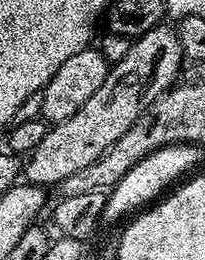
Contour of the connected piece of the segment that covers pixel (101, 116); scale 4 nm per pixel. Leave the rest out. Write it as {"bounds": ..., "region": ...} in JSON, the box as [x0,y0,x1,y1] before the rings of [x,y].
{"bounds":[22,25,186,187],"region":[[[155,25],[146,35],[135,38],[126,59],[109,68],[98,91],[90,95],[70,119],[49,128],[46,139],[42,139],[23,162],[22,177],[27,184],[56,187],[76,171],[89,167],[113,147],[159,97],[177,84],[180,64],[185,64],[186,58],[175,28],[166,26]]]}

